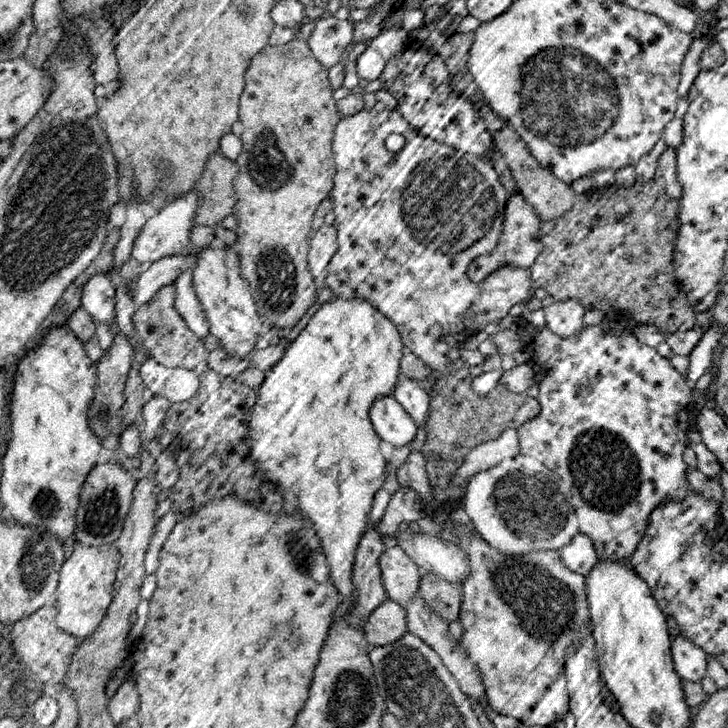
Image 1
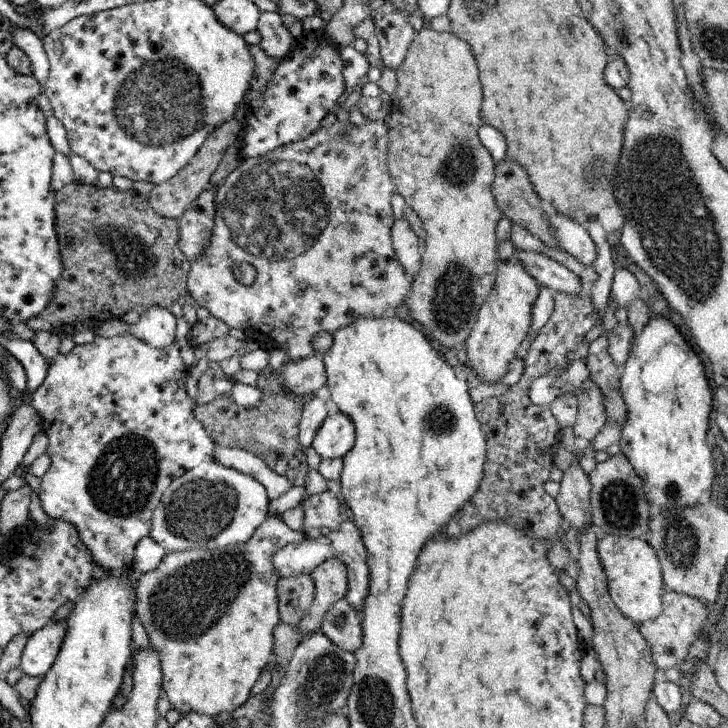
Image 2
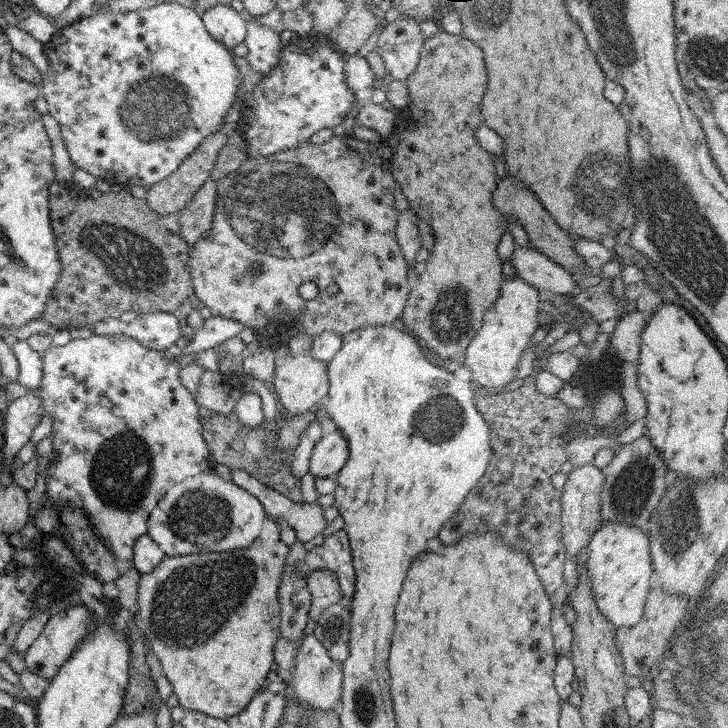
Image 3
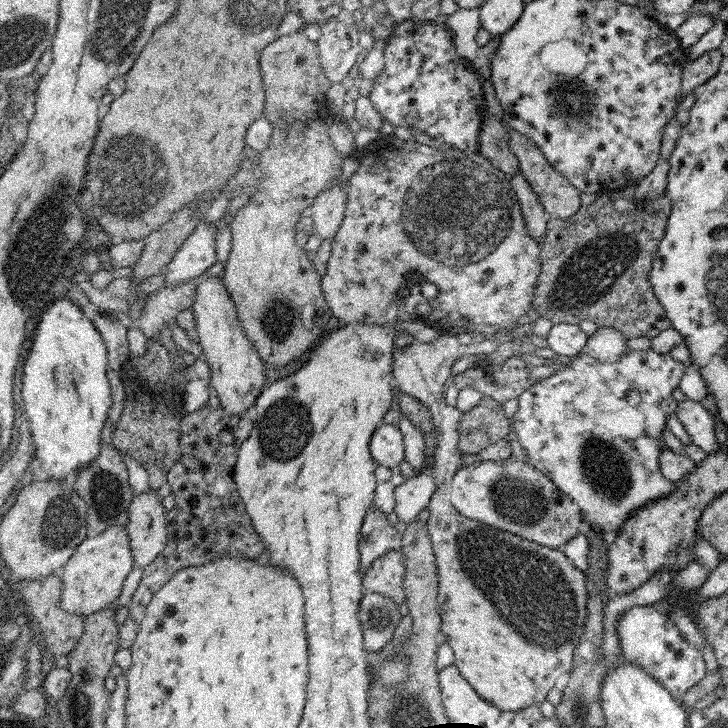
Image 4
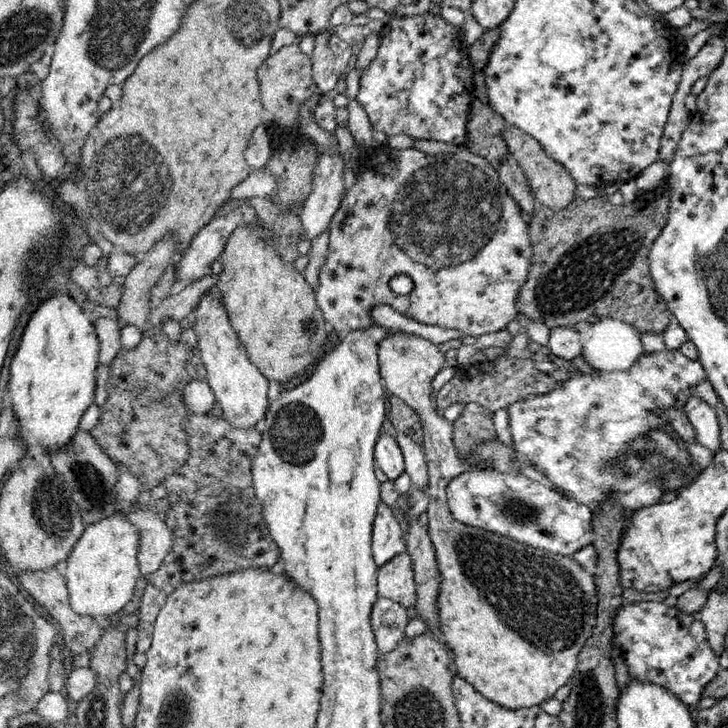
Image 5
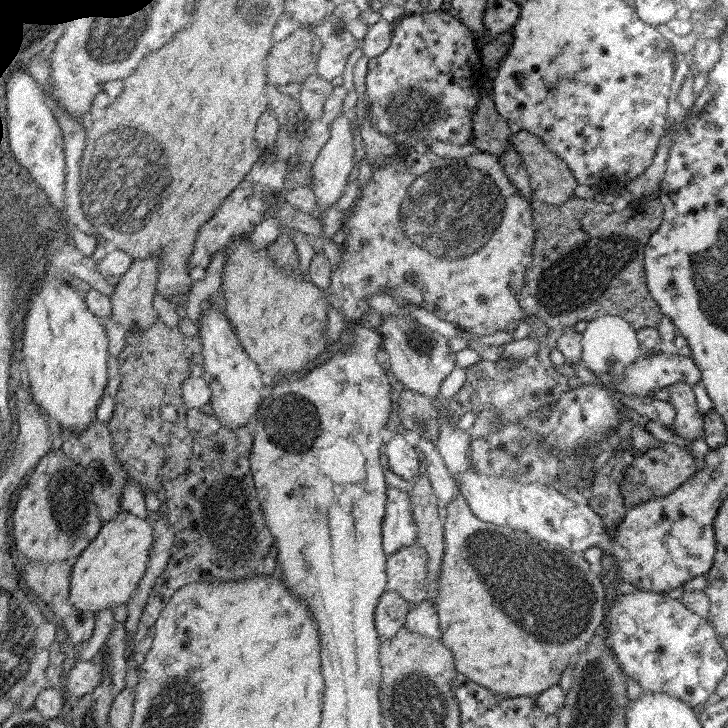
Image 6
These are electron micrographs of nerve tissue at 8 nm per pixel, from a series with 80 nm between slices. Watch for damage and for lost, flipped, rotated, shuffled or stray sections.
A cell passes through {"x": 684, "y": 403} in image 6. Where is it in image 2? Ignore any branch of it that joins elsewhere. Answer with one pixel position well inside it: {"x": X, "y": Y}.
{"x": 24, "y": 424}

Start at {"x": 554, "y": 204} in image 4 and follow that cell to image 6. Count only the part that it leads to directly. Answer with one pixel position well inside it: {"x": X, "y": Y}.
{"x": 552, "y": 182}

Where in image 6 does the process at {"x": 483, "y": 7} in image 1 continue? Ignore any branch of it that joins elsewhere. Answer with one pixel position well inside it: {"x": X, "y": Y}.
{"x": 503, "y": 14}

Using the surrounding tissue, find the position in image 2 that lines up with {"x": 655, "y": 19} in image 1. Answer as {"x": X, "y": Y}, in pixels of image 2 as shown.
{"x": 76, "y": 21}

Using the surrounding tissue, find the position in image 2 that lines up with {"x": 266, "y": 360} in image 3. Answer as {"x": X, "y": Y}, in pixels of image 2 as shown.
{"x": 261, "y": 356}

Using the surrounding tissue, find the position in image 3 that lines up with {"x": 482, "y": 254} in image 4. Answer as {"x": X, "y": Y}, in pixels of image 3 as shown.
{"x": 255, "y": 247}

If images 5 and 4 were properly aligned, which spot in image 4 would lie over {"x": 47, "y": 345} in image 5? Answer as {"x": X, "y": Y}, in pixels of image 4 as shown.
{"x": 55, "y": 345}

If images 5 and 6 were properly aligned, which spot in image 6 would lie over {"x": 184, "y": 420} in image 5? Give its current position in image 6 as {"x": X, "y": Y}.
{"x": 184, "y": 412}

